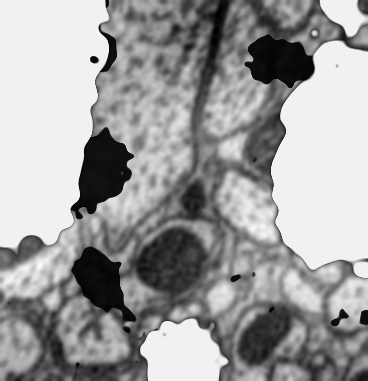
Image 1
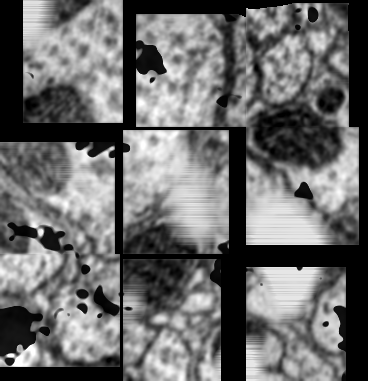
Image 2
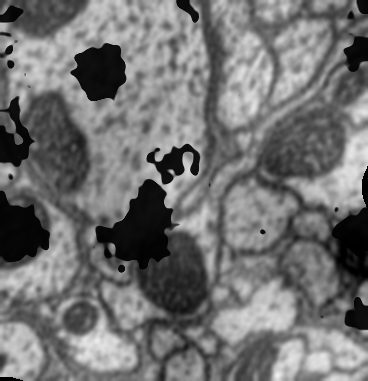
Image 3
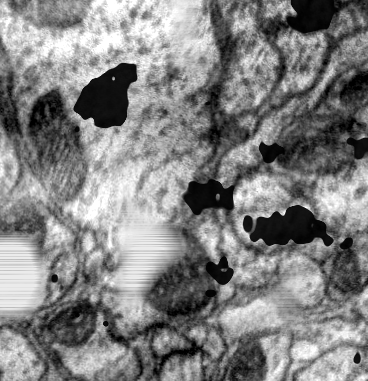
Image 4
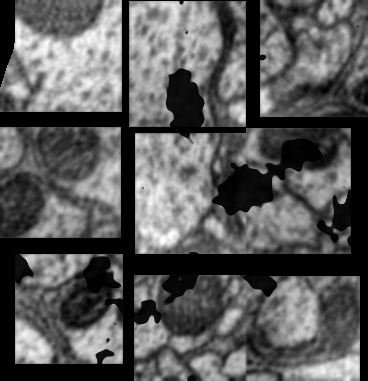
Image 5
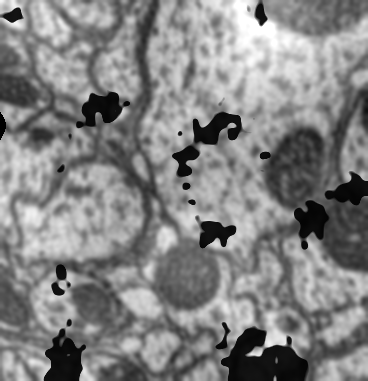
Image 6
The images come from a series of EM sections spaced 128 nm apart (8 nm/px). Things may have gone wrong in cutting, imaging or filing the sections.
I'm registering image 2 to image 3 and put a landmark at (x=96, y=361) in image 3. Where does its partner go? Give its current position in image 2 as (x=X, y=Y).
(x=87, y=359)

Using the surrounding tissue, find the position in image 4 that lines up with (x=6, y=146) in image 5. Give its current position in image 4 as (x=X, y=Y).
(x=6, y=162)

